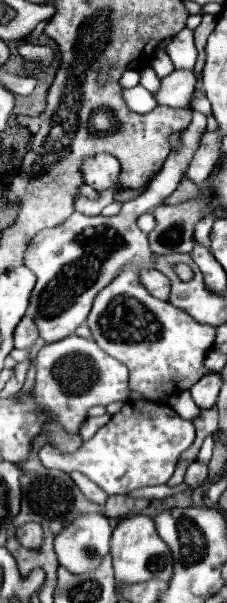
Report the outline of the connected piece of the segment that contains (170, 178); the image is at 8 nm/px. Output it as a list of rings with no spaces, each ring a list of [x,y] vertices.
[[[193,112],[191,126],[181,134],[181,148],[167,156],[163,168],[149,182],[147,190],[139,198],[123,204],[117,216],[85,216],[73,212],[65,224],[45,228],[45,232],[39,232],[33,236],[33,240],[29,240],[25,250],[25,266],[35,272],[37,284],[31,292],[27,314],[37,324],[39,338],[45,342],[57,342],[73,334],[75,328],[85,322],[95,294],[107,286],[123,266],[129,264],[133,268],[147,270],[153,268],[153,252],[149,248],[147,234],[137,226],[137,218],[163,204],[163,200],[179,186],[181,174],[191,162],[205,126],[205,116],[201,112]]]

